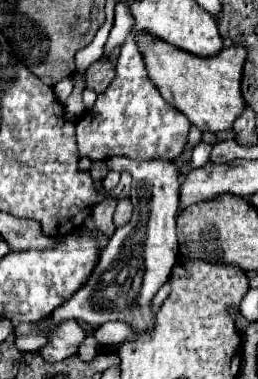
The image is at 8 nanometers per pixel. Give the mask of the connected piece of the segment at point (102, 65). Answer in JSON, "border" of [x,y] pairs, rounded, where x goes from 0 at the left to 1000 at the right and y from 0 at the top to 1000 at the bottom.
{"border":[[[376,158],[329,185],[337,232],[376,248],[391,248],[430,222],[438,206],[446,206],[446,169],[430,169],[422,158]]]}

